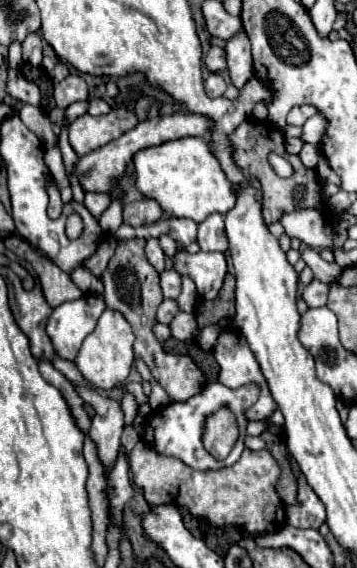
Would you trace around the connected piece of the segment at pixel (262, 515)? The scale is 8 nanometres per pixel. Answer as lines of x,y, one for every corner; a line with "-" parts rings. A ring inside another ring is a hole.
133,449
129,453
129,465
133,483
151,505
177,503
187,507
191,515
203,517
213,525
233,525
247,533
275,533
285,523
285,509
273,489
281,469
269,451
245,449
231,467
195,471
187,465
177,465
175,459
159,459
151,449

